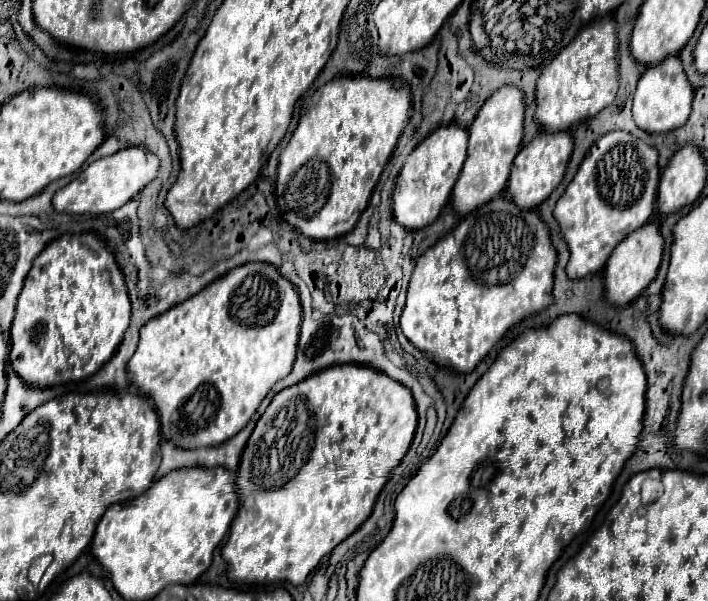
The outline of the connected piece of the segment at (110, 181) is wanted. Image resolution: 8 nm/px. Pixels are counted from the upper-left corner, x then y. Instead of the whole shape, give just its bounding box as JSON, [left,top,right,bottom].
[52,146,158,214]

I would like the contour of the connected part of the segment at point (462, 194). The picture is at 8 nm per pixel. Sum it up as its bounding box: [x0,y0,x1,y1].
[452,86,524,216]

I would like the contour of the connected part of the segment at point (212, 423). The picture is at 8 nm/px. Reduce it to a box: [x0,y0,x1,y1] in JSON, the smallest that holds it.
[126,262,302,448]

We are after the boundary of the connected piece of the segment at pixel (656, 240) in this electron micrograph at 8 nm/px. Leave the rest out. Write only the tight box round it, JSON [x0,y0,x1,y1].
[604,224,664,306]

